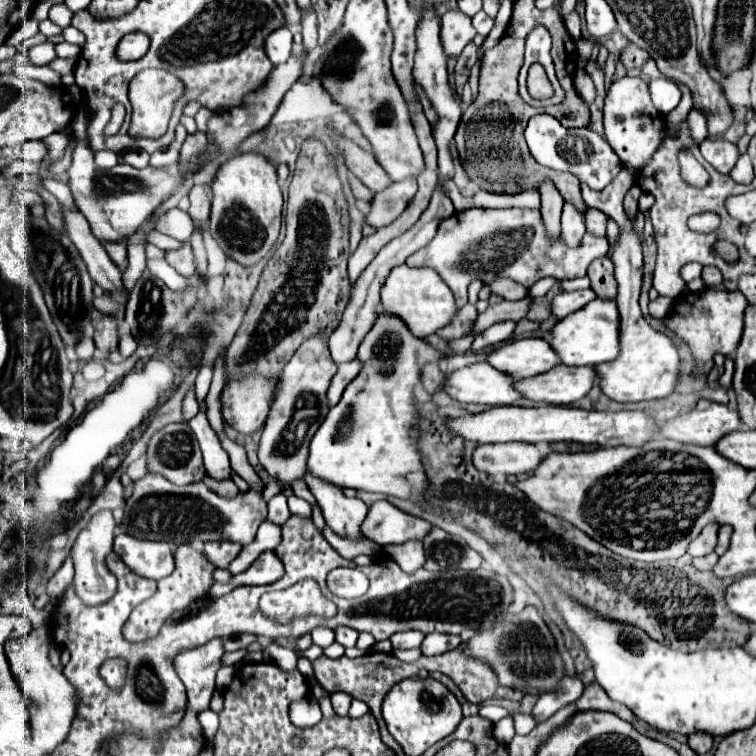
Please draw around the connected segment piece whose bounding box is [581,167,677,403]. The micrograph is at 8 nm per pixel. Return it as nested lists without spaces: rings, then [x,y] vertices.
[[[623,167],[619,171],[619,175],[599,193],[591,191],[589,187],[581,187],[585,203],[597,207],[599,211],[609,215],[619,225],[619,237],[611,245],[611,251],[609,251],[609,257],[615,263],[615,279],[619,283],[619,293],[615,299],[619,319],[621,319],[619,355],[613,361],[599,363],[593,367],[603,395],[607,395],[609,399],[619,401],[619,403],[633,403],[633,401],[649,401],[649,399],[667,397],[673,393],[675,383],[677,383],[677,349],[675,349],[673,341],[667,335],[655,331],[643,319],[641,309],[639,309],[639,293],[641,293],[641,283],[643,283],[641,237],[635,231],[635,217],[629,219],[629,215],[623,209],[623,197],[635,183],[637,183],[637,171]]]

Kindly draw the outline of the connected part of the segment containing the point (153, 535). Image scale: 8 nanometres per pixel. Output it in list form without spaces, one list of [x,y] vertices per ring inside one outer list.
[[[147,473],[135,481],[133,495],[125,501],[125,517],[121,523],[123,533],[139,539],[167,541],[235,541],[247,545],[255,539],[259,523],[267,518],[267,503],[262,499],[263,485],[251,485],[247,493],[235,499],[223,499],[213,493],[205,483],[191,483],[185,487],[173,485],[163,475]]]

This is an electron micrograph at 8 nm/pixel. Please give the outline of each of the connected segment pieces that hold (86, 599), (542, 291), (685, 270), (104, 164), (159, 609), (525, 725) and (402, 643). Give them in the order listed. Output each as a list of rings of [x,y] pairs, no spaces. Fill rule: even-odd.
[[[101,511],[87,523],[87,527],[79,533],[79,537],[73,545],[73,551],[71,551],[71,557],[75,563],[73,587],[75,587],[75,593],[79,595],[79,599],[87,607],[97,607],[97,605],[107,603],[117,591],[117,577],[105,565],[105,557],[113,551],[113,531],[115,531],[115,519],[113,519],[111,511]]]
[[[543,277],[541,281],[537,281],[537,283],[529,289],[528,295],[533,297],[533,299],[543,297],[553,285],[557,285],[557,279],[553,279],[553,277]]]
[[[687,263],[685,267],[681,267],[681,277],[683,277],[685,283],[693,281],[699,275],[701,275],[701,265],[699,263]]]
[[[101,151],[101,153],[95,153],[95,165],[99,169],[111,169],[117,165],[117,155],[113,151]]]
[[[179,545],[179,549],[175,551],[175,571],[169,577],[159,581],[159,589],[151,599],[147,599],[145,603],[141,603],[133,609],[133,613],[127,619],[125,629],[123,629],[125,639],[135,643],[135,641],[145,641],[149,637],[155,637],[159,633],[161,625],[175,611],[187,609],[193,601],[197,601],[209,593],[209,589],[213,585],[213,571],[215,571],[215,565],[205,557],[205,553],[201,553],[189,545]]]
[[[517,713],[517,715],[513,715],[513,721],[515,721],[515,733],[517,735],[527,735],[535,727],[535,721],[531,715]]]
[[[401,631],[391,637],[391,643],[393,643],[393,649],[413,649],[421,645],[423,637],[425,635],[421,631]]]

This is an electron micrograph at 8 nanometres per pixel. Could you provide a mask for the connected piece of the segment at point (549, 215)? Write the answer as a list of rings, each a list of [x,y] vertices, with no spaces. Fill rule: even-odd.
[[[545,181],[539,187],[539,193],[541,193],[541,217],[543,217],[547,237],[557,239],[559,237],[559,217],[561,217],[561,209],[563,209],[563,199],[561,199],[559,191],[553,187],[553,183],[549,183],[549,181]]]

